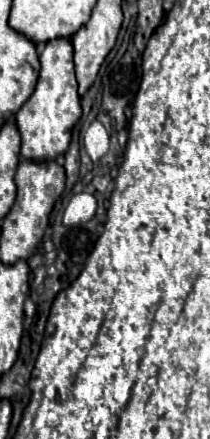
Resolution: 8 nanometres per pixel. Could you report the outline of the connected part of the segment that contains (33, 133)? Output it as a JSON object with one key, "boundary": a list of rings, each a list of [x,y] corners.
{"boundary":[[[58,37],[48,41],[40,49],[40,77],[38,85],[32,93],[32,97],[22,105],[22,109],[16,113],[16,125],[22,137],[22,151],[20,155],[24,159],[32,161],[48,161],[56,159],[60,153],[64,153],[70,145],[72,127],[82,115],[80,95],[78,95],[78,81],[76,81],[76,69],[74,69],[74,47],[70,37]]]}

